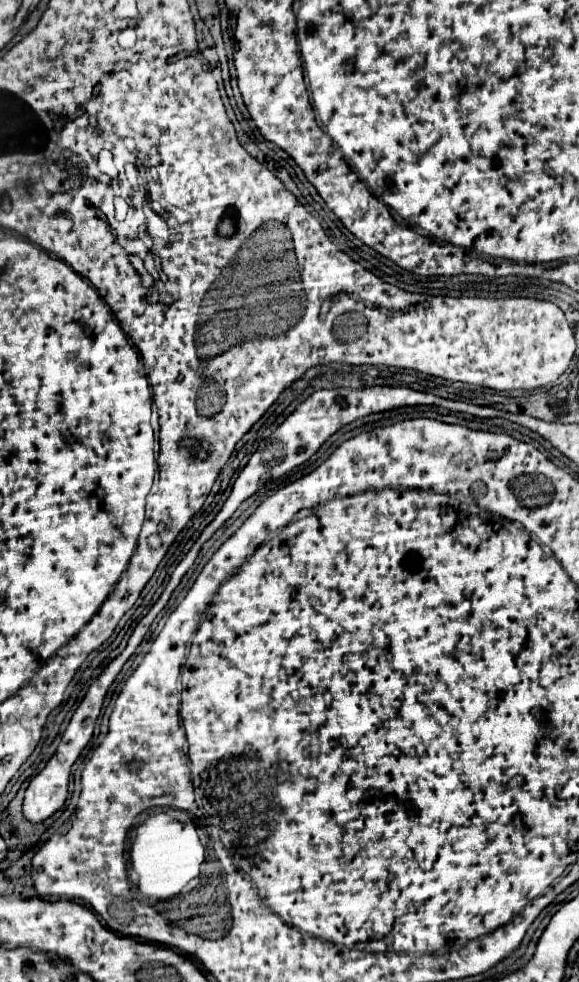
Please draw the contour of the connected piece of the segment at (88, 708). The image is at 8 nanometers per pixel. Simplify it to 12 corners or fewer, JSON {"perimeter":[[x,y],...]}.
{"perimeter":[[146,632],[91,684],[57,752],[31,778],[23,814],[37,824],[67,800],[71,766],[93,736],[105,694]]}

